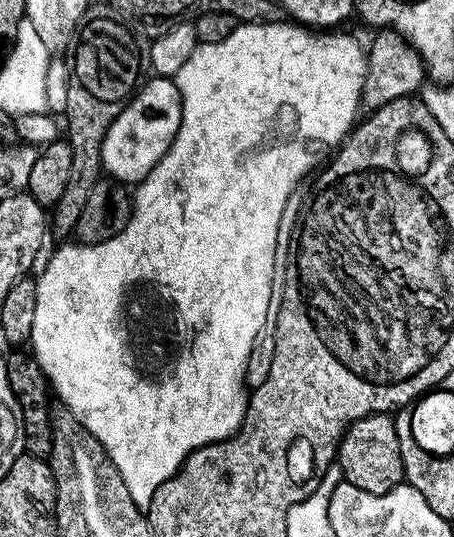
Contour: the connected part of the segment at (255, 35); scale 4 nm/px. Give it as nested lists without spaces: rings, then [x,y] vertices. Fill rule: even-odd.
[[[276,22],[274,24],[238,24],[233,34],[229,34],[223,42],[213,42],[212,44],[200,43],[198,48],[193,50],[193,54],[189,54],[189,58],[185,61],[185,66],[181,66],[181,70],[177,70],[174,76],[175,85],[179,91],[181,98],[181,126],[177,130],[177,134],[173,138],[173,142],[169,146],[169,150],[157,162],[157,166],[153,166],[153,170],[144,180],[140,180],[133,192],[133,207],[131,209],[131,217],[125,226],[125,230],[121,230],[121,234],[117,234],[113,238],[109,238],[100,244],[80,244],[78,242],[63,242],[58,245],[56,252],[47,260],[47,265],[43,268],[43,273],[37,276],[35,280],[35,289],[37,290],[37,310],[33,314],[33,330],[31,331],[31,339],[29,341],[30,351],[33,353],[35,361],[41,366],[41,370],[46,374],[47,379],[53,389],[54,395],[58,397],[61,404],[68,408],[80,421],[84,424],[86,430],[93,434],[93,438],[103,444],[103,448],[107,451],[109,458],[117,470],[120,471],[121,477],[124,478],[126,486],[129,488],[129,493],[132,494],[134,502],[139,508],[146,510],[151,504],[151,499],[156,490],[170,476],[174,476],[178,472],[183,463],[187,461],[187,455],[190,452],[196,452],[201,446],[206,444],[216,444],[218,440],[228,440],[234,436],[235,432],[243,425],[243,415],[247,409],[248,393],[243,392],[243,379],[247,376],[247,363],[251,360],[251,351],[255,345],[258,345],[261,340],[261,334],[253,334],[253,332],[264,331],[265,326],[269,324],[269,317],[273,312],[273,296],[271,300],[271,287],[276,287],[277,272],[275,276],[275,251],[279,248],[279,227],[283,224],[283,215],[287,212],[287,203],[291,200],[291,195],[295,192],[295,184],[299,184],[303,180],[303,176],[310,177],[312,173],[320,167],[321,162],[313,162],[311,158],[261,158],[261,152],[255,150],[227,150],[227,148],[219,148],[217,140],[209,140],[209,130],[207,124],[209,120],[215,116],[215,112],[225,104],[225,80],[227,80],[227,50],[231,54],[231,102],[297,102],[297,146],[305,146],[307,150],[311,150],[313,154],[322,154],[326,157],[332,150],[338,149],[343,141],[351,135],[351,129],[355,127],[360,119],[361,105],[363,103],[363,87],[365,86],[365,74],[367,73],[367,53],[364,45],[359,45],[351,36],[346,36],[345,33],[339,32],[343,30],[303,30],[300,25],[295,22]],[[309,52],[335,52],[335,80],[311,80],[309,78]]]

